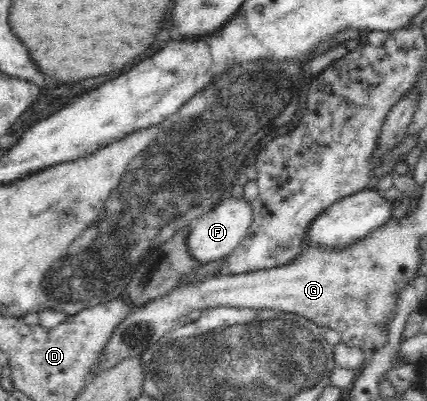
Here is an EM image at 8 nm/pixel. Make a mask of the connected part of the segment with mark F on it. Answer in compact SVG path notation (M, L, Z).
M225 195L209 212L199 217L187 235L187 248L191 256L202 265L219 261L229 254L247 236L253 223L252 206L243 197L235 198Z

